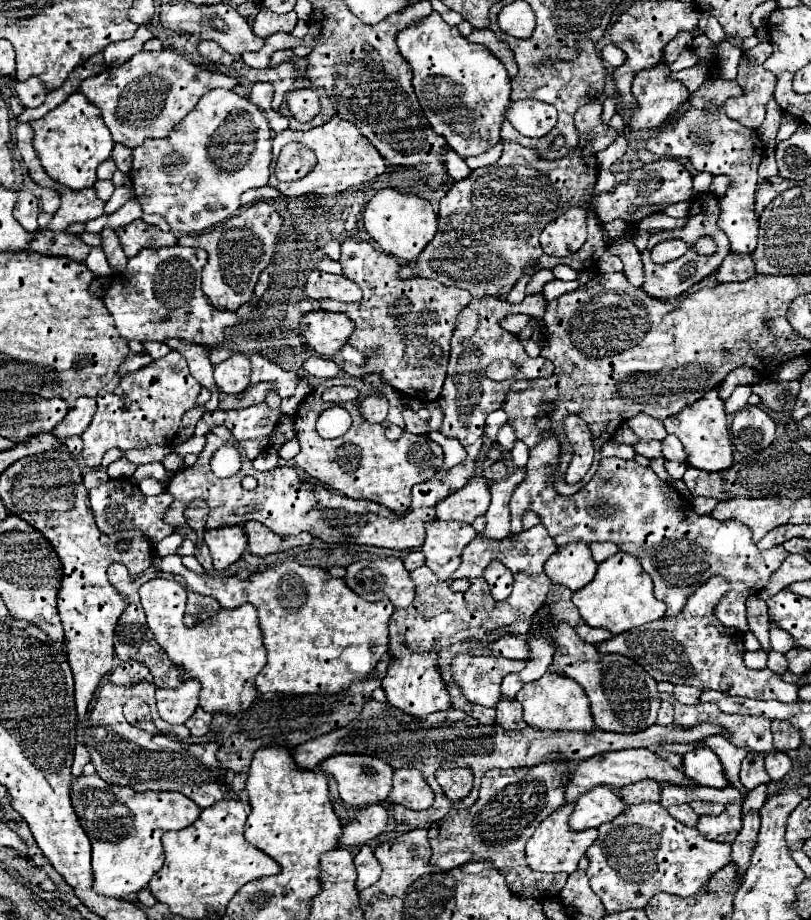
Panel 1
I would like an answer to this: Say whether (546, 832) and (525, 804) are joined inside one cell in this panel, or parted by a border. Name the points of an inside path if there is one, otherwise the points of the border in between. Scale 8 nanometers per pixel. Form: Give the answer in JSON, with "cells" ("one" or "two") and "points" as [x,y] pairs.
{"cells":"two","points":[[567,803],[560,806],[558,811],[550,814],[536,828],[534,834],[526,842],[524,859],[532,870],[545,873],[565,872],[569,875]]}

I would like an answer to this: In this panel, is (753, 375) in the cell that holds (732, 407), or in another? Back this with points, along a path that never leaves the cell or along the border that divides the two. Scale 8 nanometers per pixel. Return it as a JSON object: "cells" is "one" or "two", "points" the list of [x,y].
{"cells":"two","points":[[725,401],[728,400],[728,398],[734,393],[734,390],[738,386],[741,386],[742,384],[753,385]]}

